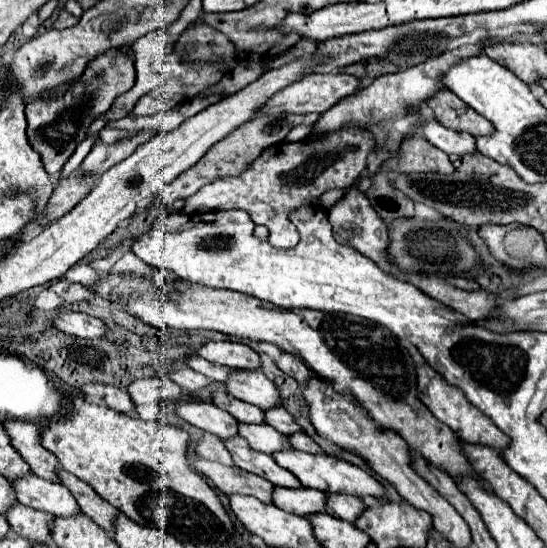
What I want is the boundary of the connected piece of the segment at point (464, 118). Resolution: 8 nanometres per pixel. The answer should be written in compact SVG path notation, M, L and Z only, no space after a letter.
M437 92L429 102L429 108L433 108L435 118L451 130L467 132L471 136L491 136L495 128L491 128L489 120L485 120L481 114L477 114L473 108L469 108L461 98L457 98L453 92Z

